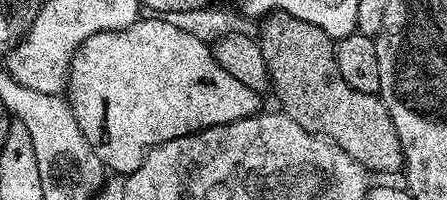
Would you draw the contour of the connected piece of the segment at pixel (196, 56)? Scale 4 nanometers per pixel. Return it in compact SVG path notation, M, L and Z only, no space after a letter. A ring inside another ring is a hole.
M139 18L123 30L100 32L84 40L69 67L67 99L75 114L75 122L79 122L82 134L106 169L113 174L130 174L139 168L149 150L157 144L256 116L262 97L255 90L247 90L239 78L231 78L231 74L219 66L206 41L159 18Z

